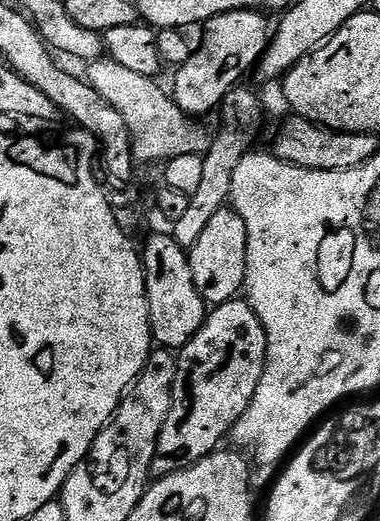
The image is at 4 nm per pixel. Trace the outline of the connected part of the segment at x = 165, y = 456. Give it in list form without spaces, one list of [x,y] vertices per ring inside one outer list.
[[[235,299],[223,305],[213,306],[207,312],[206,321],[200,331],[177,354],[178,370],[174,380],[172,407],[168,419],[160,431],[154,462],[150,468],[155,478],[167,477],[181,469],[194,465],[200,459],[210,456],[219,448],[222,440],[231,436],[234,424],[248,411],[256,395],[256,387],[266,366],[266,332],[251,307],[249,300]]]

